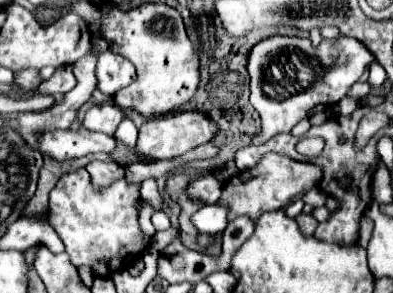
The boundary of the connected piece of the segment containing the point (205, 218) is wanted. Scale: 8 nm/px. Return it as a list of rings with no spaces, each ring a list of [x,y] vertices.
[[[212,204],[212,206],[202,206],[196,214],[192,214],[190,222],[200,230],[200,232],[212,232],[218,234],[226,228],[226,208]]]

